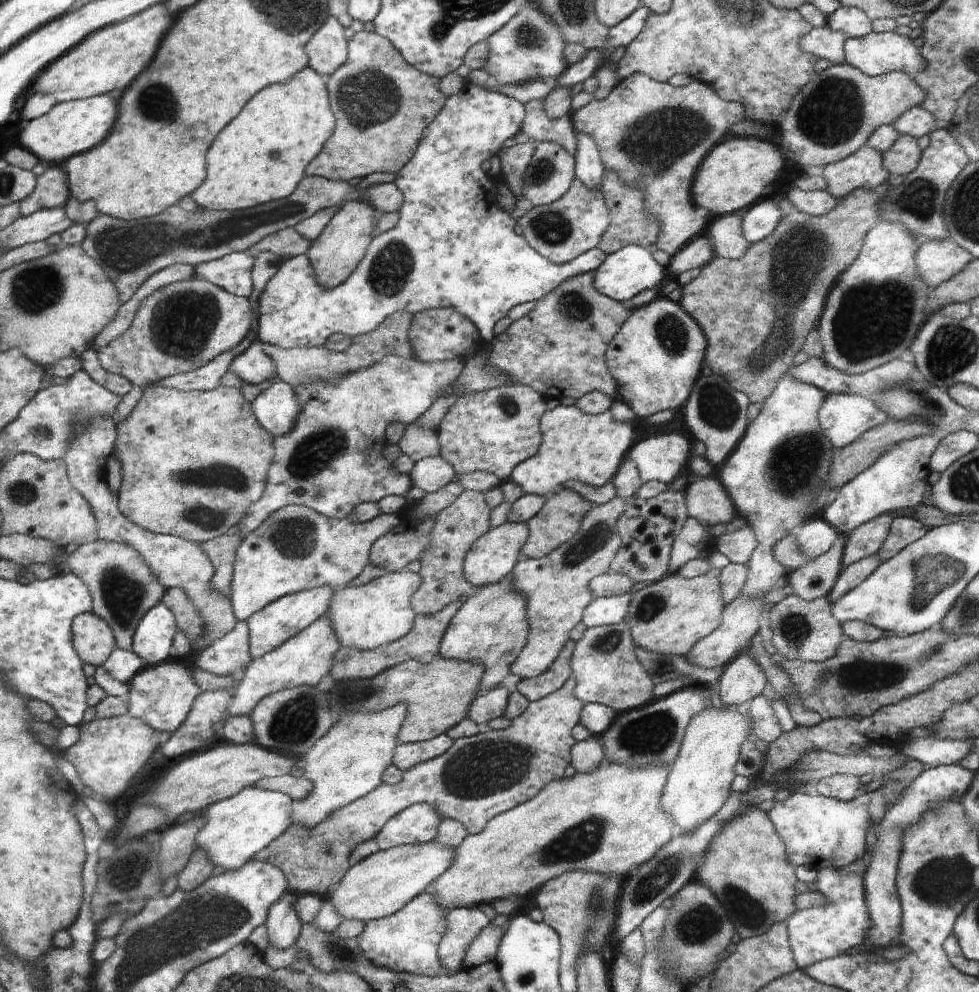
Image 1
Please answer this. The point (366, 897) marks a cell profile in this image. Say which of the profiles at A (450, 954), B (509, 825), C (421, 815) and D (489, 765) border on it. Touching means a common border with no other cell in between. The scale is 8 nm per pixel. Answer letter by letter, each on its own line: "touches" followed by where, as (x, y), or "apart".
A: apart
B: touches (450, 867)
C: touches (407, 844)
D: touches (344, 874)

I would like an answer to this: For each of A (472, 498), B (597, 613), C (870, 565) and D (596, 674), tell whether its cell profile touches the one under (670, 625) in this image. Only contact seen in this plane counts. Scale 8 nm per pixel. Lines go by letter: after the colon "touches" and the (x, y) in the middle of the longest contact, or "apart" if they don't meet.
A: apart
B: touches (628, 606)
C: apart
D: touches (629, 631)

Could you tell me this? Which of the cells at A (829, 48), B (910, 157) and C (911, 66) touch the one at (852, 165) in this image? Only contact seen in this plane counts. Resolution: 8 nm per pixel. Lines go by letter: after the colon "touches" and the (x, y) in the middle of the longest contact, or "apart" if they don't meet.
A: apart
B: touches (885, 165)
C: apart

